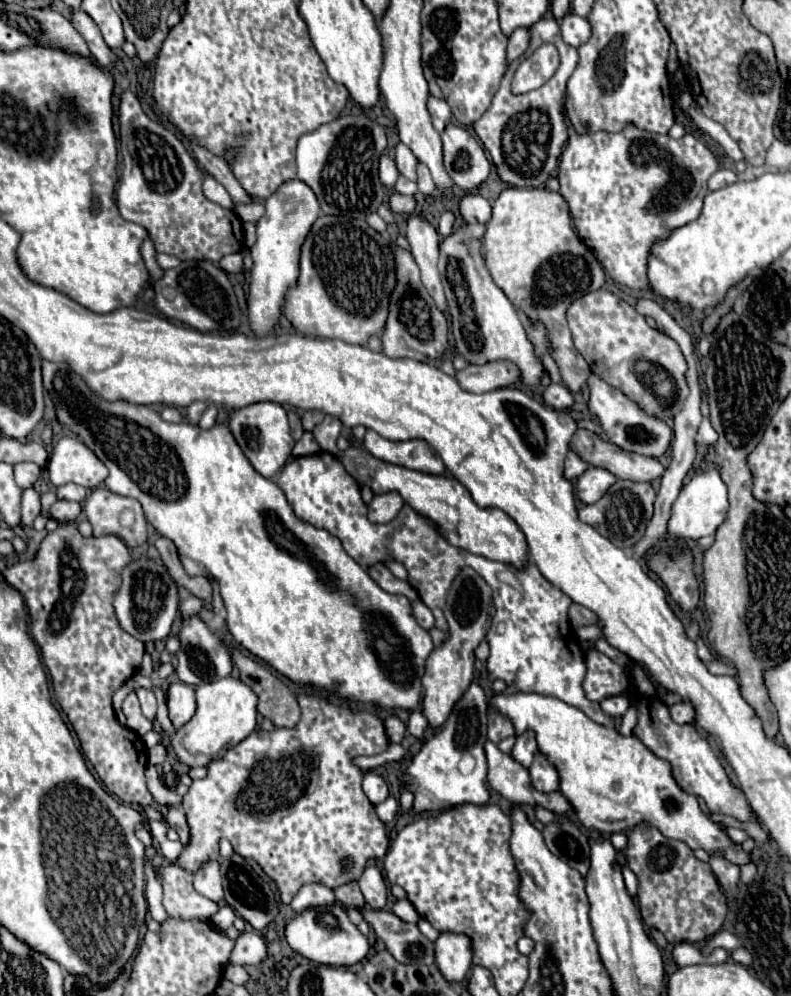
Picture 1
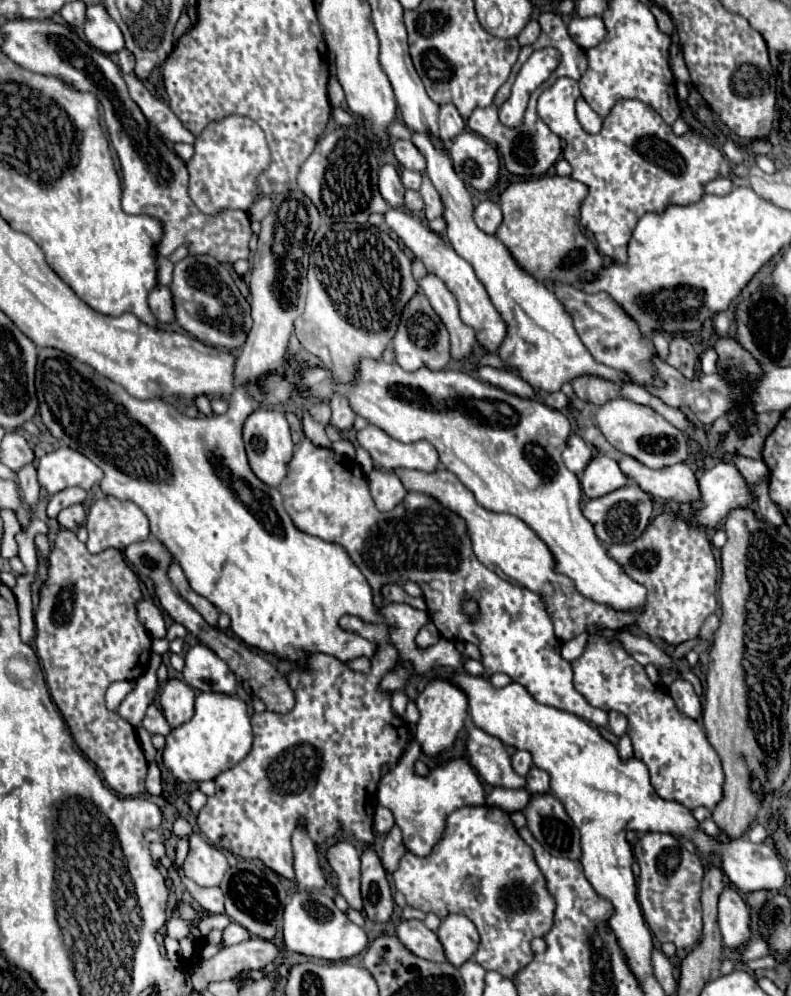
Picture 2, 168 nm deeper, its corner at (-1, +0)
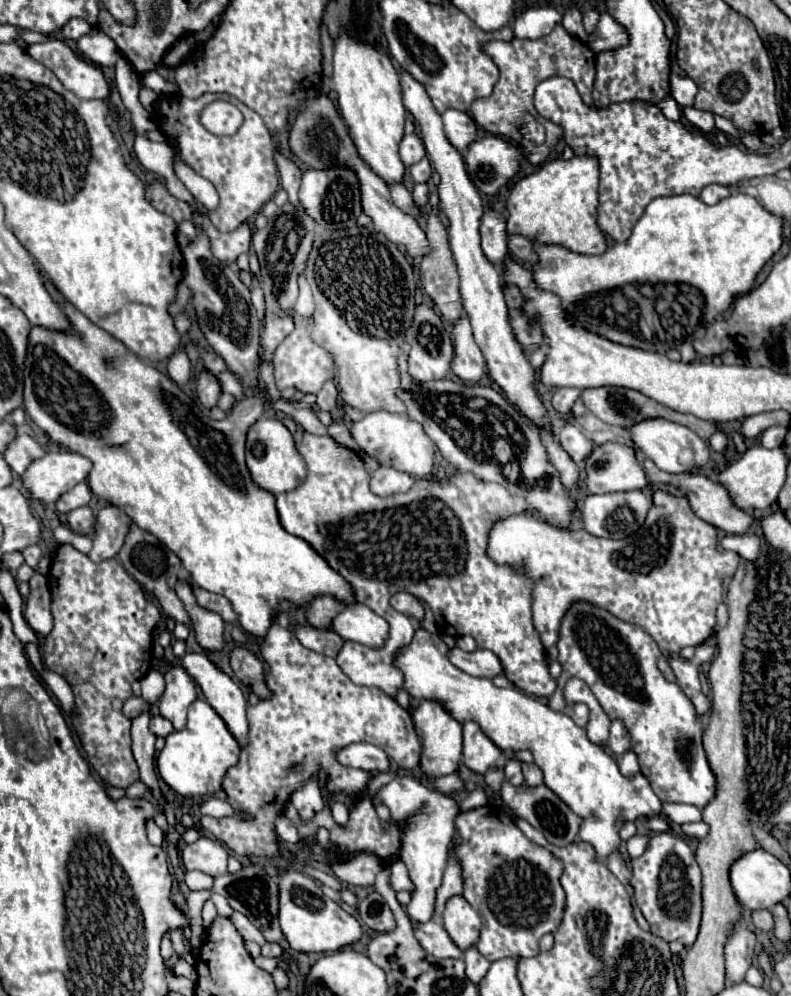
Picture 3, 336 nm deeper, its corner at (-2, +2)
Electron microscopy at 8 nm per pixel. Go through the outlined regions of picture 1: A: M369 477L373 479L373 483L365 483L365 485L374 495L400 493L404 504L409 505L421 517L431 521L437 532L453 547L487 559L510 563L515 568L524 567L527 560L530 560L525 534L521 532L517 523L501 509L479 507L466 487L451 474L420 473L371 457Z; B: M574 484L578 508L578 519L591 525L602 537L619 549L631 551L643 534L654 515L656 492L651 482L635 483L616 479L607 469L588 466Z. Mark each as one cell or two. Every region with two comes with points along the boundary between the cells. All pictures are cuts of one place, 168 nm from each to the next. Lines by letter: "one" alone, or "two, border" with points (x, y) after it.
A: one
B: two, border (616, 479), (595, 502), (579, 505)

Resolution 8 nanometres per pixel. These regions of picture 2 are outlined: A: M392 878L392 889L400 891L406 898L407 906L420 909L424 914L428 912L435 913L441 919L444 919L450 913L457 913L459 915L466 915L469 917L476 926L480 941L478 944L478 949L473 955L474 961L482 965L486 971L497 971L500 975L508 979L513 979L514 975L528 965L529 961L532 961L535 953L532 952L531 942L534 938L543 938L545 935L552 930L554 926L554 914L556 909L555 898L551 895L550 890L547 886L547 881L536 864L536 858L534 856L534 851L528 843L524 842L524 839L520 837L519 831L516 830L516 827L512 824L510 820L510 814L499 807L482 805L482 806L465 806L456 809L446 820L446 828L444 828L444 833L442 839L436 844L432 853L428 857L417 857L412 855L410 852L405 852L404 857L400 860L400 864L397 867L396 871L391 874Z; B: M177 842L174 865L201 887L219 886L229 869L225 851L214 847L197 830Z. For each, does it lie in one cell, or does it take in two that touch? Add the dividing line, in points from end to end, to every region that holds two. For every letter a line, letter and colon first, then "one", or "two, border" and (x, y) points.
A: one
B: two, border (189, 838), (189, 849), (181, 863), (181, 867)

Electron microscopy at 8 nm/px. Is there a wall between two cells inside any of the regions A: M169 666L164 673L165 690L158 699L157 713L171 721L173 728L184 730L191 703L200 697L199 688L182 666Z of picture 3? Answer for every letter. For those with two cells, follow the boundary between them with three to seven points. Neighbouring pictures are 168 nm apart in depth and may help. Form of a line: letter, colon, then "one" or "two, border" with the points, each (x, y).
A: one

